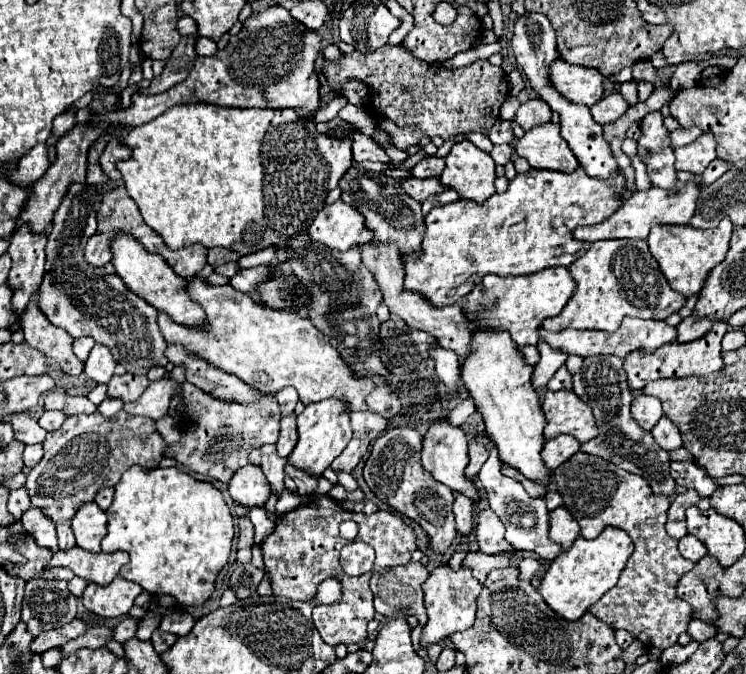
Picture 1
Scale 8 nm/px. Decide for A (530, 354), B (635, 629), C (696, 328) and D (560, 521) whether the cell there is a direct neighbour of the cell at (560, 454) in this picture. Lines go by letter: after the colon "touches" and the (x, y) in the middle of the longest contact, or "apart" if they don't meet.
A: apart
B: touches (565, 460)
C: apart
D: apart

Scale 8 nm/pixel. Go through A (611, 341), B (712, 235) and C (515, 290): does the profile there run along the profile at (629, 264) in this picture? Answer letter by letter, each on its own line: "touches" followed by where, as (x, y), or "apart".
A: touches (602, 330)
B: touches (662, 271)
C: touches (568, 301)

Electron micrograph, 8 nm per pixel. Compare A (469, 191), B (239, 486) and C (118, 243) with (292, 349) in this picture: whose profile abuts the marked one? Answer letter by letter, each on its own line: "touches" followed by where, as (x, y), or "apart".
A: apart
B: apart
C: touches (196, 302)

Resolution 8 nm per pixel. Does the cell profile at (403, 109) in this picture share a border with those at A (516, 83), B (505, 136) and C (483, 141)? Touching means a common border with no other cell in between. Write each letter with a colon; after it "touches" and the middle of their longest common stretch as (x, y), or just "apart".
A: touches (507, 84)
B: touches (492, 126)
C: touches (476, 132)

